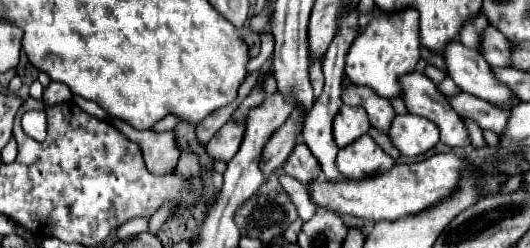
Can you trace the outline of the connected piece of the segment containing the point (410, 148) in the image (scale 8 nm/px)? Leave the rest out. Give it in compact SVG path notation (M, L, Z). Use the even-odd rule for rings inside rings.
M397 114L391 122L389 138L401 156L419 156L439 142L437 126L413 114Z

